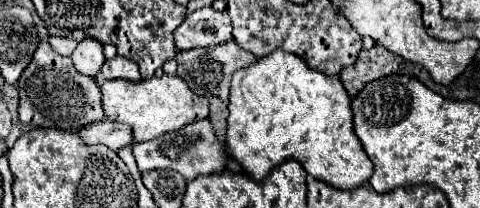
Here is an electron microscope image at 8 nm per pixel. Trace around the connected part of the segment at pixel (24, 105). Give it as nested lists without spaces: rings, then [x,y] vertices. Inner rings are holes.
[[[46,40],[38,44],[32,62],[28,64],[28,68],[22,72],[18,80],[18,88],[20,88],[20,106],[18,106],[20,122],[30,124],[34,128],[58,128],[58,130],[76,132],[80,124],[92,124],[104,118],[104,110],[100,106],[100,88],[96,80],[88,80],[86,76],[80,76],[72,68],[72,60],[68,56],[56,54]]]

